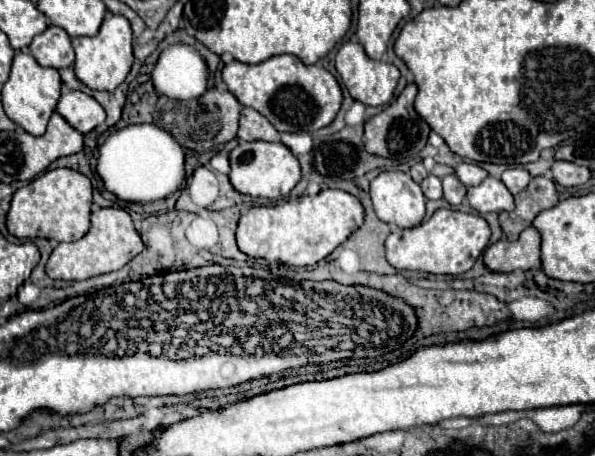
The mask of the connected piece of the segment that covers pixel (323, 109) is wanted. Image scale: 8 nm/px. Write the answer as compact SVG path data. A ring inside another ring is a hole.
M279 54L255 66L229 62L221 70L229 92L243 104L263 114L279 132L315 132L329 126L341 108L341 88L323 66L305 66L297 56Z

